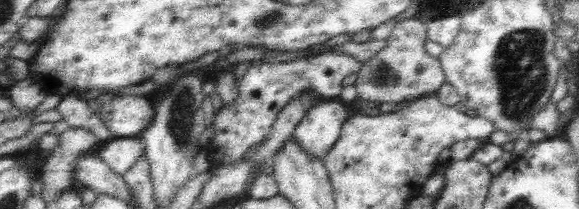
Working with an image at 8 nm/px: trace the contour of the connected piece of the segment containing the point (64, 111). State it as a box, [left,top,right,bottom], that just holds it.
[56,95,113,142]

